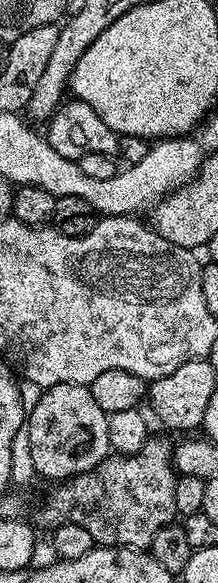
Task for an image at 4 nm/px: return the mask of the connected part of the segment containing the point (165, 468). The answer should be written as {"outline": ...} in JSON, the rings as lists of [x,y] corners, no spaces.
{"outline":[[[149,438],[142,446],[142,450],[138,450],[138,454],[105,456],[103,462],[94,466],[89,472],[71,476],[70,479],[57,483],[53,487],[56,489],[48,496],[48,505],[37,514],[35,523],[45,524],[45,529],[48,530],[55,528],[57,524],[83,526],[90,533],[90,538],[96,540],[97,545],[106,548],[147,549],[151,545],[154,534],[158,534],[162,526],[173,523],[178,516],[174,502],[174,488],[178,473],[172,462],[173,447],[173,441]]]}

